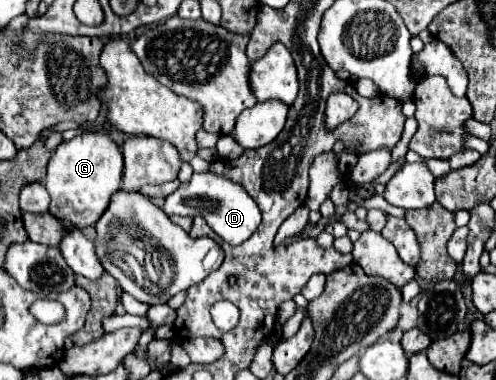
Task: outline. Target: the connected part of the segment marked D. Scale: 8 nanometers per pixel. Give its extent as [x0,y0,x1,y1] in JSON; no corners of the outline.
[164,171,260,245]

